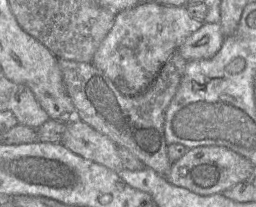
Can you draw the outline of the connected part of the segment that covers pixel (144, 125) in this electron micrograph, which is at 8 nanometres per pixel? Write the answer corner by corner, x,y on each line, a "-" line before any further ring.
177,51
162,66
154,82
144,92
128,96
121,93
115,84
92,63
77,62
58,58
58,64
62,73
63,83
67,94
71,98
76,110
76,117
92,126
100,133
108,136
118,147
127,148
133,155
141,160
145,167
154,169
160,175
166,177
172,161
167,154
168,144
165,139
165,115
172,98
177,92
180,81
187,65
187,60

